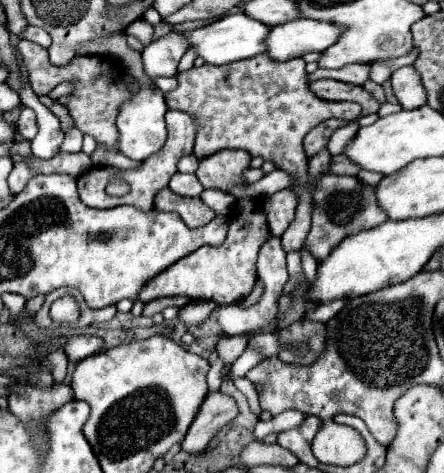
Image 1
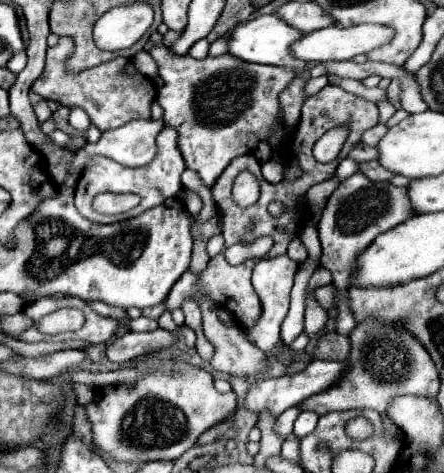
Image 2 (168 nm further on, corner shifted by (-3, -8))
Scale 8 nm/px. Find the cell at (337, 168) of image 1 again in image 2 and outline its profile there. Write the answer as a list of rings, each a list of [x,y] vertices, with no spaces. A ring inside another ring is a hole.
[[[377,160],[363,162],[363,164],[361,164],[361,170],[363,170],[363,174],[365,174],[367,178],[371,178],[371,180],[391,180],[391,178],[395,176],[391,170],[383,168]]]

